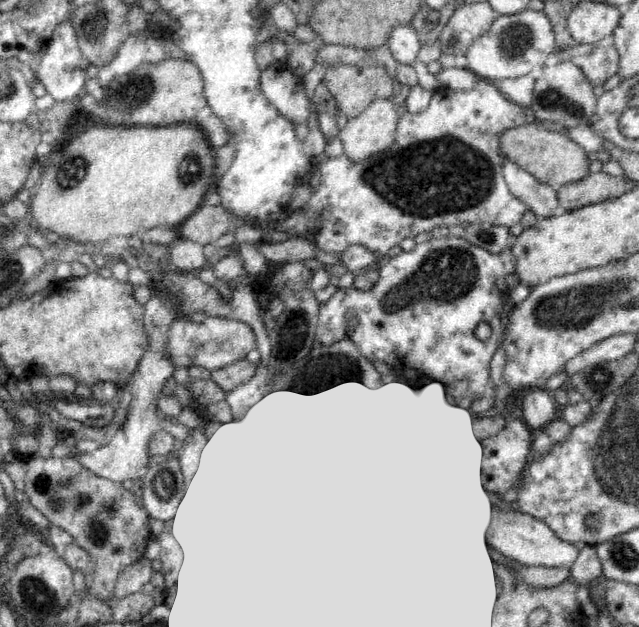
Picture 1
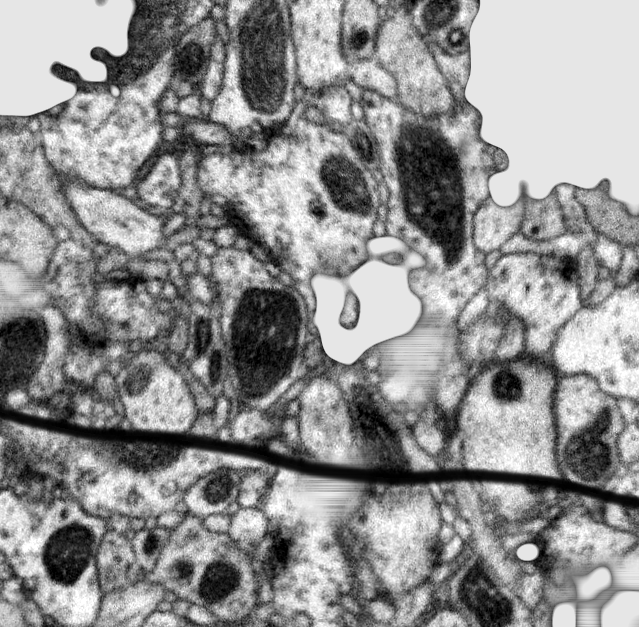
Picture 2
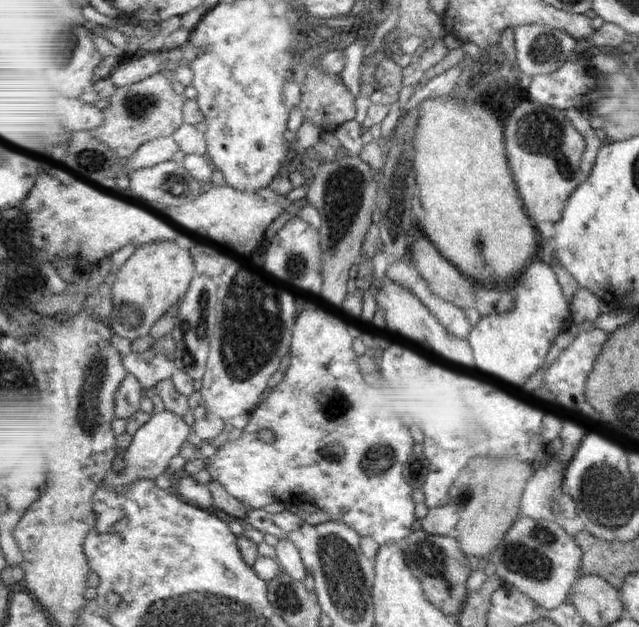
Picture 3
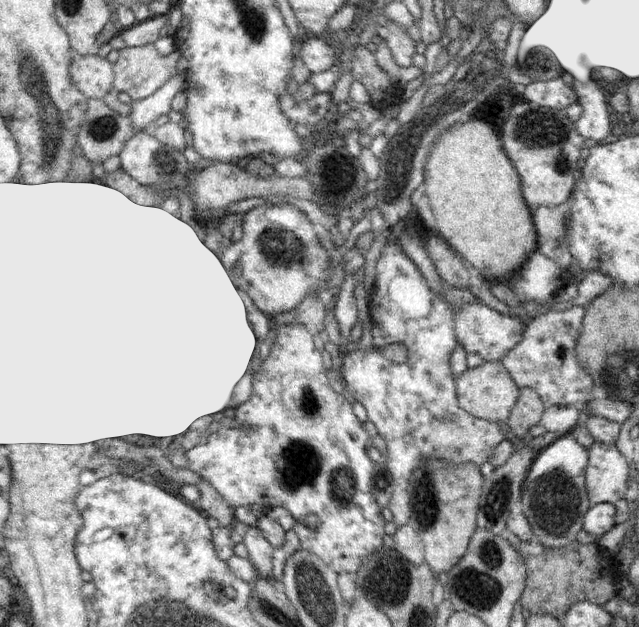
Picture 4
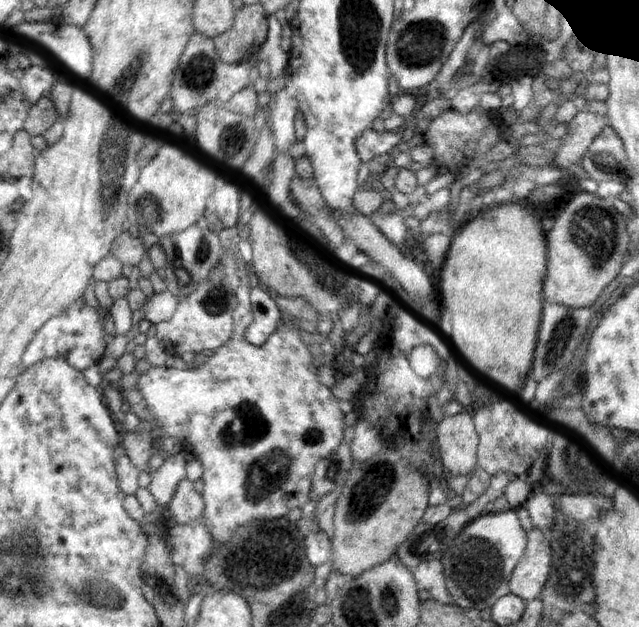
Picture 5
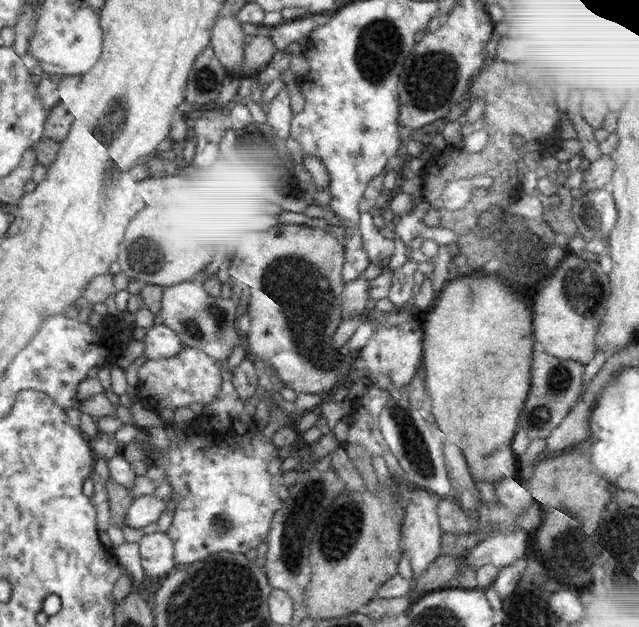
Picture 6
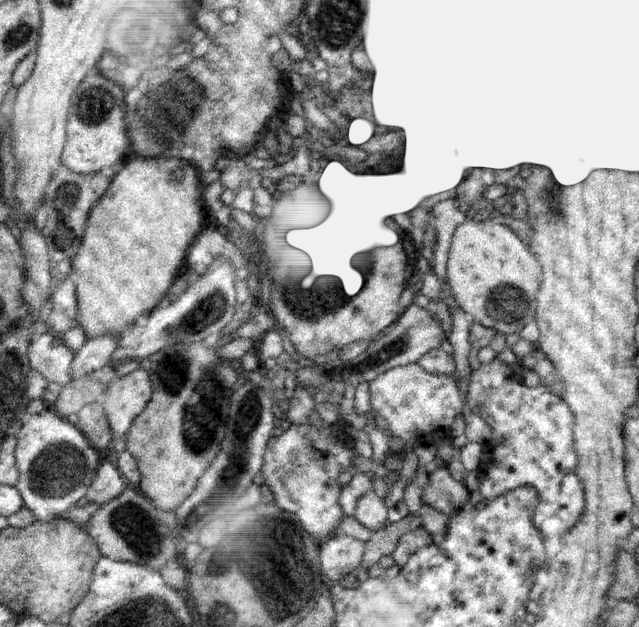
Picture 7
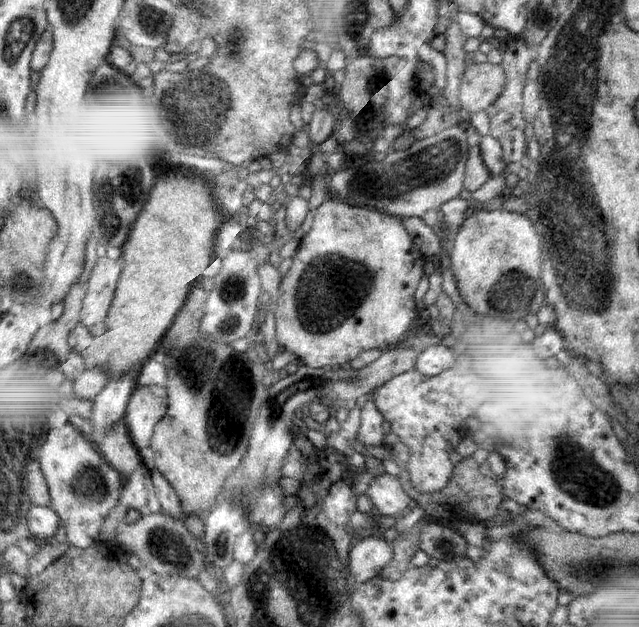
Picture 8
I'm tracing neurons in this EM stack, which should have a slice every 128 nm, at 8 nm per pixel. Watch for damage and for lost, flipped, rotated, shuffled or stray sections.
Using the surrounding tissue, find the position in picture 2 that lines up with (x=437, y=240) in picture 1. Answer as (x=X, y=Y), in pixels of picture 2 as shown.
(x=376, y=194)

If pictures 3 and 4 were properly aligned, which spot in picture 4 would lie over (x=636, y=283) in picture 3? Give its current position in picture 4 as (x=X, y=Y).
(x=623, y=267)

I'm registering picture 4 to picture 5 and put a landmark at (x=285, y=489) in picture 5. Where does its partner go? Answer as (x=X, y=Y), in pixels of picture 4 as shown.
(x=357, y=507)

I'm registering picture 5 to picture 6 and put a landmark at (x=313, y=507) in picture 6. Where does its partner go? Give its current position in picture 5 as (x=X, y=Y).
(x=351, y=452)

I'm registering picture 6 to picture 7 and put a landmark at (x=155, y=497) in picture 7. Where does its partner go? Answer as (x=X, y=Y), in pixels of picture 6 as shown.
(x=343, y=605)

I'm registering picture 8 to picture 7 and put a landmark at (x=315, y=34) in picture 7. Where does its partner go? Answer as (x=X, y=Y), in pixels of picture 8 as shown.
(x=332, y=28)

